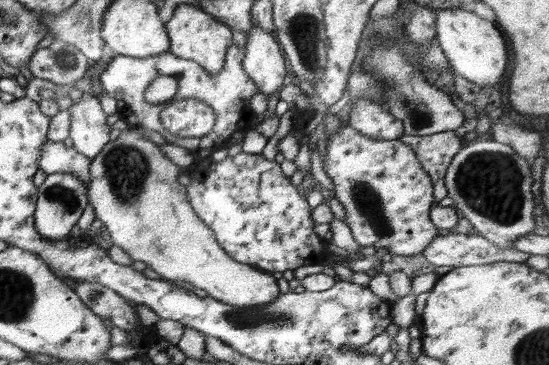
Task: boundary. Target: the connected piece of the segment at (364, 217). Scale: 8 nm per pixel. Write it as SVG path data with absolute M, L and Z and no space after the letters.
M343 117L344 122L338 129L338 132L335 134L331 134L328 138L328 144L326 146L326 154L325 159L323 160L323 168L327 173L327 176L331 178L333 184L335 185L335 198L343 207L345 207L345 222L349 225L351 229L352 236L355 238L355 241L363 248L368 248L371 252L374 250L378 250L379 248L388 248L388 252L391 255L403 255L403 256L411 256L417 253L423 252L423 249L431 243L433 238L436 238L441 233L441 230L437 229L430 220L430 210L436 203L433 200L433 182L431 182L431 178L427 176L427 172L421 168L421 164L419 164L419 160L417 160L417 156L415 156L415 152L413 152L413 148L411 146L403 143L399 139L395 140L383 140L383 139L375 139L369 138L369 136L365 136L365 134L361 134L357 132L355 128L347 123L347 119Z

